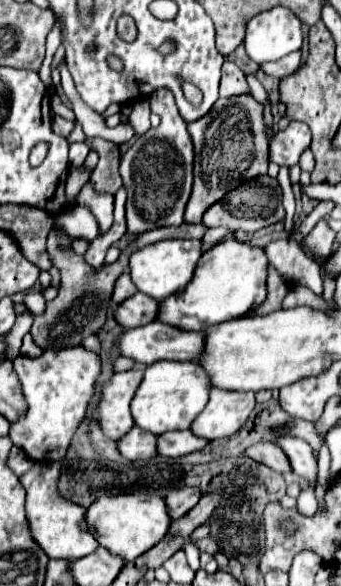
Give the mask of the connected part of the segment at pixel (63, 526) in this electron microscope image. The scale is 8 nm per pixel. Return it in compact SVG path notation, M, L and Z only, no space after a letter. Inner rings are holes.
M34 463L24 475L20 475L20 483L26 489L26 519L32 533L32 539L42 547L42 551L50 559L80 559L92 551L96 551L98 543L88 535L88 527L84 527L84 507L76 503L68 503L56 495L56 475L60 475L60 463Z

